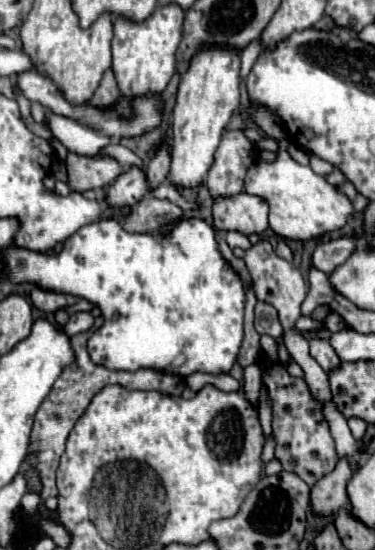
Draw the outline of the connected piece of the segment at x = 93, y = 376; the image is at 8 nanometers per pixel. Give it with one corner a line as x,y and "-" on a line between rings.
98,318
94,322
94,326
88,330
88,332
82,332
82,334
76,334
72,336
72,346
74,346
74,352
78,354
78,362
66,366
66,370
60,374
60,378
54,382
48,398
42,402
42,406
38,408
36,416
34,416
34,428
32,428
32,438
30,438
30,448
28,448
28,456
26,456
26,462
38,470
38,476
40,476
40,482
42,482
42,490
40,490
40,496
42,498
48,498
48,496
57,496
58,490
56,486
56,472
58,469
58,462
60,462
60,456
64,452
64,442
70,434
70,430
74,428
76,420
82,416
82,412
86,410
86,406
90,404
90,398
102,390
104,386
108,384
122,384
122,388
128,388
128,390
158,390
162,394
170,394
170,396
180,396
182,390
184,390
184,380
180,382
180,376
172,376
172,374
162,374
162,372
156,372
156,370
136,370
136,372
118,372
118,370
108,370
104,366
98,366
90,360
88,352
86,352
86,342
88,338
92,336
92,332
96,332
98,328
102,326
102,318

